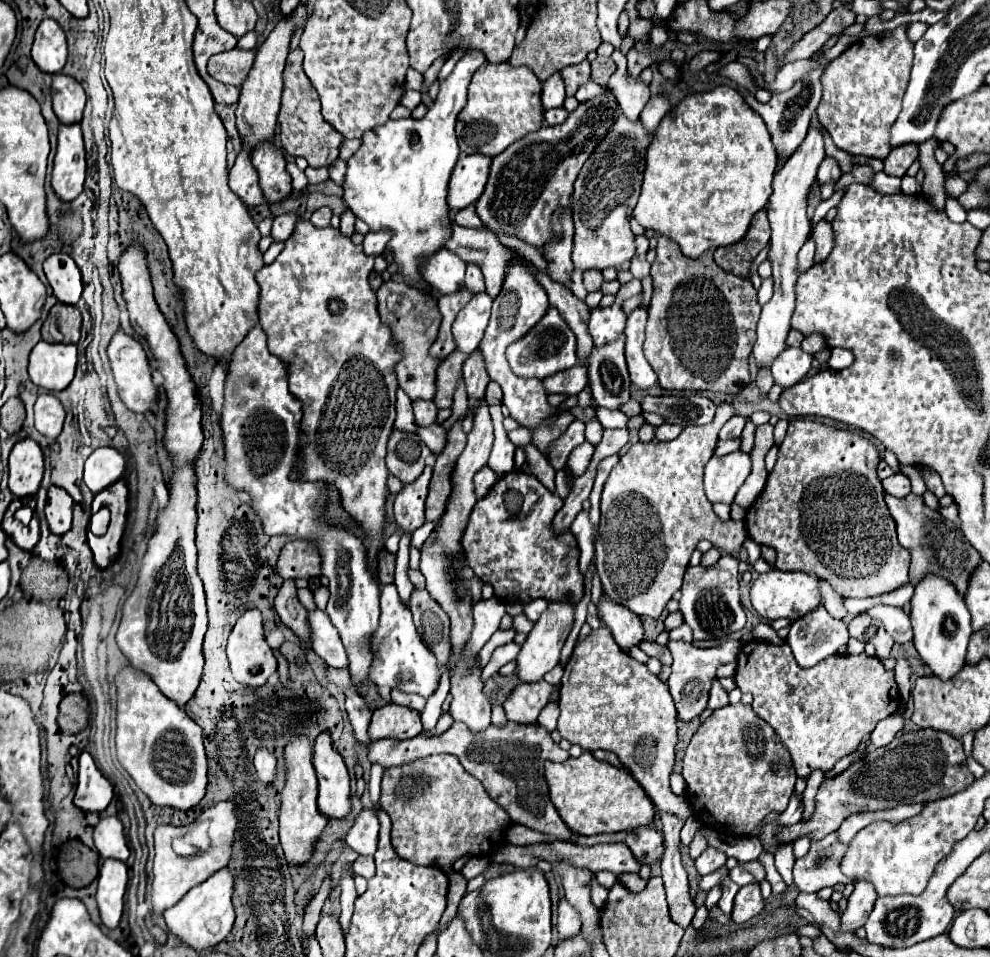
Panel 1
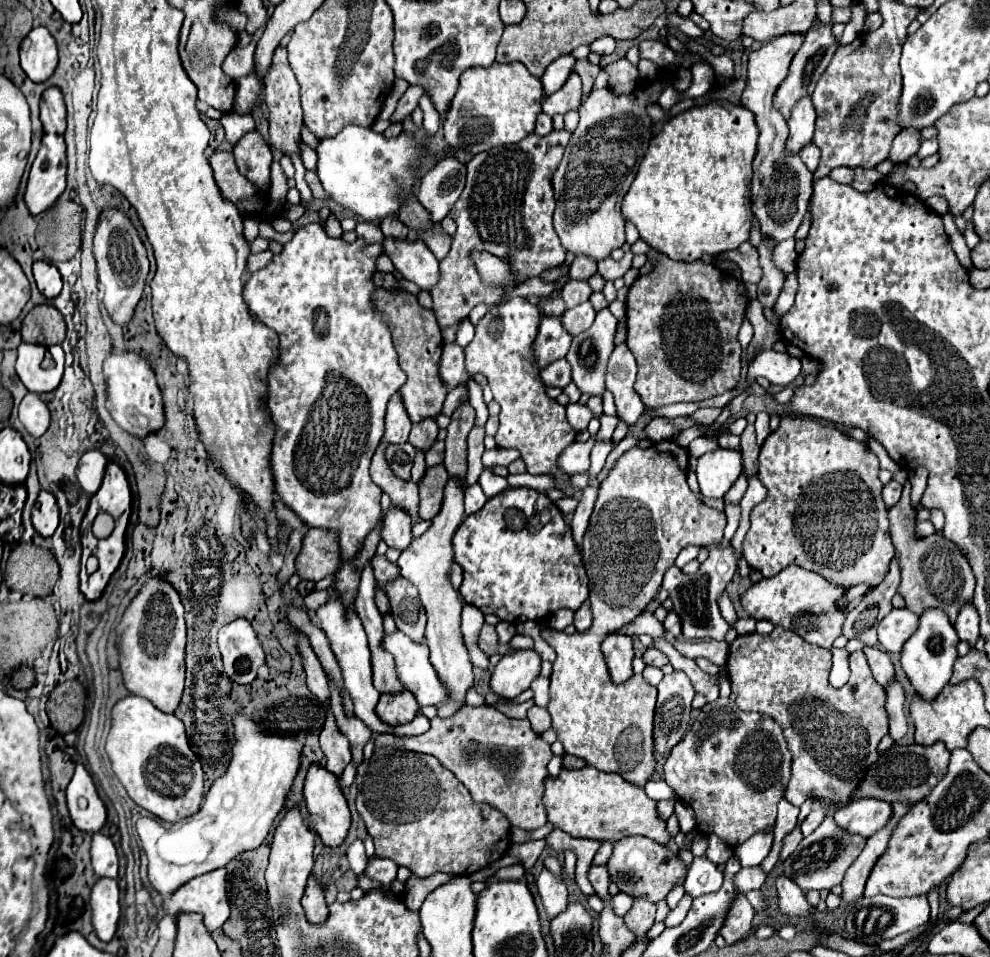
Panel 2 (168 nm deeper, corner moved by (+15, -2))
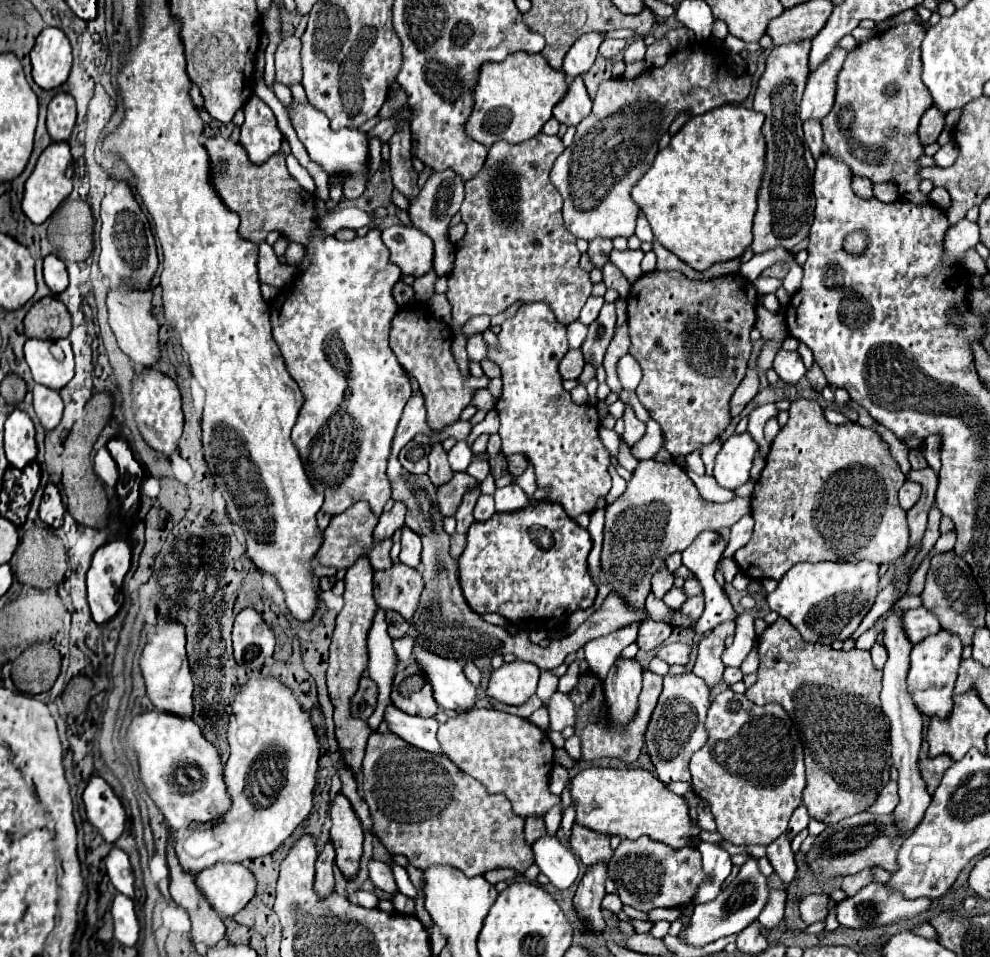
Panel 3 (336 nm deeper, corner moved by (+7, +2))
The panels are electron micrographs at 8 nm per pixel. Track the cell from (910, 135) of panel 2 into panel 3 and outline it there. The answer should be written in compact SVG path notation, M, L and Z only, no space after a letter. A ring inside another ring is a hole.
M936 107L926 109L926 113L920 119L920 127L918 127L920 143L924 147L930 145L930 143L936 143L942 127L944 127L944 113L940 113Z

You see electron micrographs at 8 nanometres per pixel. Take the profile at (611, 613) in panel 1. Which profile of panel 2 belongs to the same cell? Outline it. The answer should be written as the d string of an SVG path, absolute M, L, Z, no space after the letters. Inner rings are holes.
M608 635L602 641L600 647L604 661L608 665L608 673L612 683L626 683L634 671L632 671L632 639L624 637L624 635Z

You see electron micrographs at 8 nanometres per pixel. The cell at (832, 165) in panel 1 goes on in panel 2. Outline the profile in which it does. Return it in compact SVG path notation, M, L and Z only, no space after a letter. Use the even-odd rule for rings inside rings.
M808 143L806 147L800 149L800 157L804 161L804 165L814 173L818 167L818 159L820 159L820 149L814 143Z

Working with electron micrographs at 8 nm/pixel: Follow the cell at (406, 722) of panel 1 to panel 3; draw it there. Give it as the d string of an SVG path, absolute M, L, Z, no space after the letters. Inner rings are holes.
M416 663L408 665L394 677L390 701L408 715L418 717L434 717L436 715L436 701L432 697L432 687L424 679L420 667Z

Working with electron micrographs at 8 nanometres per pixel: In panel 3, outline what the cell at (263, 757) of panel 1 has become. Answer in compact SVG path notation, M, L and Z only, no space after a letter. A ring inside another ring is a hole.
M252 677L232 703L228 725L230 759L224 767L224 783L230 795L230 809L214 822L188 827L188 833L174 841L180 867L188 873L200 873L216 863L242 863L272 853L310 813L312 789L318 769L318 739L310 717L302 711L292 691L274 677Z

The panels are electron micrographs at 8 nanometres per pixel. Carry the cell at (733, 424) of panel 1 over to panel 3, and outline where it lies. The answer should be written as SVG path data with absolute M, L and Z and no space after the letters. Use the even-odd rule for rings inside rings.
M770 403L770 405L762 405L762 407L756 407L750 415L748 415L748 433L752 435L752 439L759 445L760 453L762 457L766 458L770 451L770 443L764 437L764 425L770 417L776 417L778 411L776 407Z

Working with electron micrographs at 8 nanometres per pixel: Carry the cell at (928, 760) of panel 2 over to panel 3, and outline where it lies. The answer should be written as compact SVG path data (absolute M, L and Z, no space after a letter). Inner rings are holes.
M950 755L926 757L926 759L920 759L920 761L918 761L922 779L926 781L926 787L928 787L928 793L930 793L930 795L936 791L936 787L940 785L940 779L942 779L942 775L944 775L944 771L946 771L950 765L952 765Z

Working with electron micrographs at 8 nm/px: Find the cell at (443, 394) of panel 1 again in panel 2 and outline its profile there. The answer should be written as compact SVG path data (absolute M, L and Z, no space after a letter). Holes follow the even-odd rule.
M456 343L444 345L442 361L440 361L440 377L444 379L448 389L454 389L460 383L466 383L470 379L470 373L466 373L464 367L464 349Z

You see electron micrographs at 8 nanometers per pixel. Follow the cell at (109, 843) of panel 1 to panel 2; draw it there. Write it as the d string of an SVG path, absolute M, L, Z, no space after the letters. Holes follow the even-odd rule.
M94 835L92 837L92 867L96 877L118 877L118 853L110 837Z

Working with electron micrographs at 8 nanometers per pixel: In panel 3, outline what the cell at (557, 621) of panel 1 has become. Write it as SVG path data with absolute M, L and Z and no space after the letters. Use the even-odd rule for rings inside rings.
M528 661L504 663L490 677L486 693L506 705L522 705L536 693L540 667Z

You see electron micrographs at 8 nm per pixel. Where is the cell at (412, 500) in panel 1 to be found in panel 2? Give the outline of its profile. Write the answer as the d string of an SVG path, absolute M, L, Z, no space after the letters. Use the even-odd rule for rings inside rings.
M390 507L384 513L382 521L382 541L388 547L394 547L398 551L404 551L412 541L412 523L408 523L408 515L404 511L396 511L396 507Z

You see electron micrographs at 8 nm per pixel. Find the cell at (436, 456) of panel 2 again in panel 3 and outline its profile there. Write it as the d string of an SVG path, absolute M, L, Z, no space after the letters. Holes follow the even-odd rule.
M458 441L450 451L448 451L448 461L452 471L466 471L466 467L470 465L472 459L472 451L466 445L466 441Z

